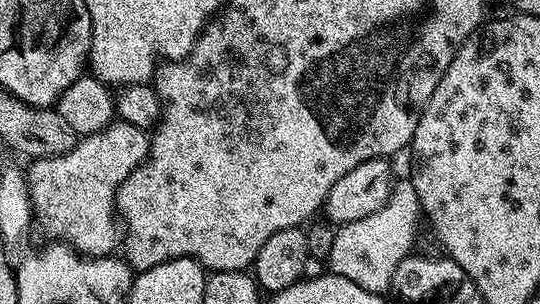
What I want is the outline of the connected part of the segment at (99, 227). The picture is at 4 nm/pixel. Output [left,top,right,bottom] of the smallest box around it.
[26,120,149,258]

